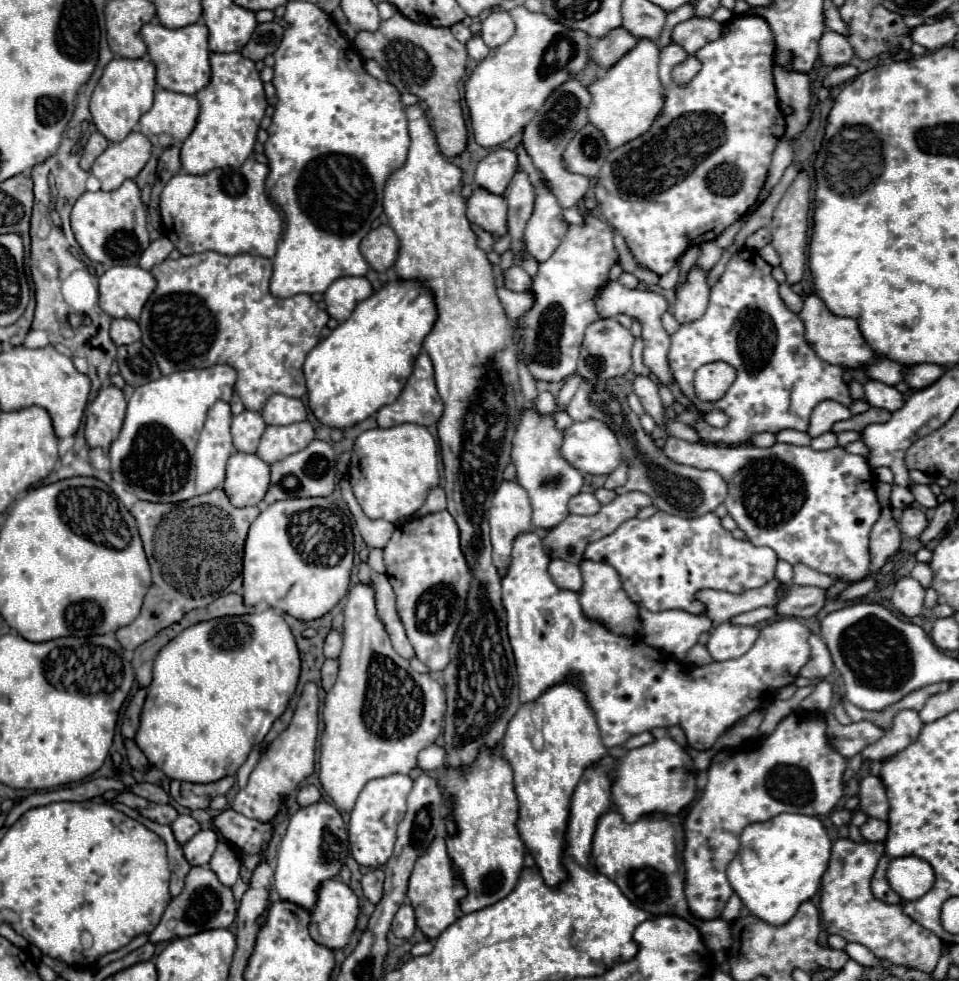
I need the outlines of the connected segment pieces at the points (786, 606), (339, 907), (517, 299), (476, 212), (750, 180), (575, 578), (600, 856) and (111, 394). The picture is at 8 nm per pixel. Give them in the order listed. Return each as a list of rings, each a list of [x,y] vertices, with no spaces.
[[[789,585],[789,593],[775,605],[781,617],[813,617],[827,603],[827,591],[819,587]]]
[[[329,879],[319,889],[319,899],[315,909],[311,911],[311,925],[309,933],[315,943],[327,947],[327,949],[343,949],[349,945],[349,939],[353,931],[357,929],[357,915],[359,915],[359,899],[351,891],[349,885]]]
[[[501,287],[501,289],[497,289],[497,295],[501,299],[501,305],[507,311],[509,321],[513,323],[515,329],[519,329],[521,327],[521,317],[531,309],[531,305],[535,305],[533,293],[529,293],[529,291],[515,293],[515,291],[509,291],[509,289]]]
[[[475,189],[467,199],[467,219],[477,227],[503,237],[507,233],[507,201],[505,197]]]
[[[755,15],[735,17],[725,27],[729,29],[719,39],[695,53],[703,69],[687,87],[679,87],[671,79],[671,69],[687,59],[687,51],[677,43],[661,47],[659,77],[665,87],[665,105],[647,133],[607,155],[599,173],[601,183],[597,179],[595,193],[605,221],[625,237],[635,261],[657,275],[671,271],[689,247],[717,239],[723,229],[749,211],[765,183],[777,139],[785,133],[785,117],[779,111],[771,73],[775,53],[771,27]]]
[[[553,559],[549,563],[549,575],[555,581],[555,585],[559,585],[561,589],[569,589],[569,591],[579,593],[583,587],[583,577],[581,577],[579,565],[573,565],[569,561]]]
[[[611,807],[597,821],[597,829],[593,835],[593,859],[599,873],[605,873],[621,893],[639,909],[649,911],[653,915],[681,915],[693,923],[711,951],[721,951],[731,945],[729,925],[717,917],[711,921],[699,919],[689,911],[685,897],[685,883],[679,875],[677,859],[675,859],[675,841],[673,841],[673,825],[667,819],[641,817],[635,823],[625,823],[623,815]]]
[[[107,385],[101,387],[95,401],[87,407],[85,419],[85,437],[89,447],[101,447],[103,451],[109,449],[111,441],[119,435],[123,417],[125,417],[125,395],[119,387]]]

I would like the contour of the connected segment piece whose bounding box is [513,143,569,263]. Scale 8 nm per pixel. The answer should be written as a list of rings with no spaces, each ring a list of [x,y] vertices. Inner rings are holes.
[[[519,143],[513,151],[515,151],[517,159],[519,159],[519,167],[529,175],[529,179],[531,179],[531,183],[535,185],[535,191],[537,191],[535,211],[533,211],[533,215],[531,215],[531,219],[527,221],[527,227],[525,227],[525,241],[527,241],[527,251],[529,251],[529,255],[531,255],[537,263],[543,263],[543,261],[547,261],[547,257],[551,257],[551,253],[555,253],[555,249],[557,249],[559,243],[563,241],[563,237],[565,237],[565,233],[567,233],[567,229],[569,229],[569,223],[565,221],[563,209],[561,209],[561,205],[557,203],[555,195],[553,195],[553,193],[549,191],[549,187],[541,181],[541,175],[539,175],[537,169],[533,167],[529,155],[525,153],[523,143]]]

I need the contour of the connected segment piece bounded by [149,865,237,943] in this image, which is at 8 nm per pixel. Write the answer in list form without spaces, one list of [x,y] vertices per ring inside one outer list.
[[[207,865],[191,867],[191,871],[185,877],[185,887],[183,887],[181,895],[177,895],[169,903],[159,925],[149,935],[149,939],[153,943],[159,943],[159,941],[175,939],[175,937],[189,937],[189,935],[195,935],[195,933],[207,931],[207,929],[229,927],[235,919],[235,913],[237,913],[237,905],[235,905],[235,897],[233,897],[231,887],[225,887],[217,879],[217,875],[211,871],[211,867],[207,867]]]

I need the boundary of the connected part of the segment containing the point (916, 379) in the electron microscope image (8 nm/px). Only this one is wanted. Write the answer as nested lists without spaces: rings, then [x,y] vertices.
[[[913,365],[913,367],[905,367],[903,375],[905,375],[905,383],[911,389],[923,389],[927,385],[931,385],[933,381],[937,381],[943,373],[941,365]]]

